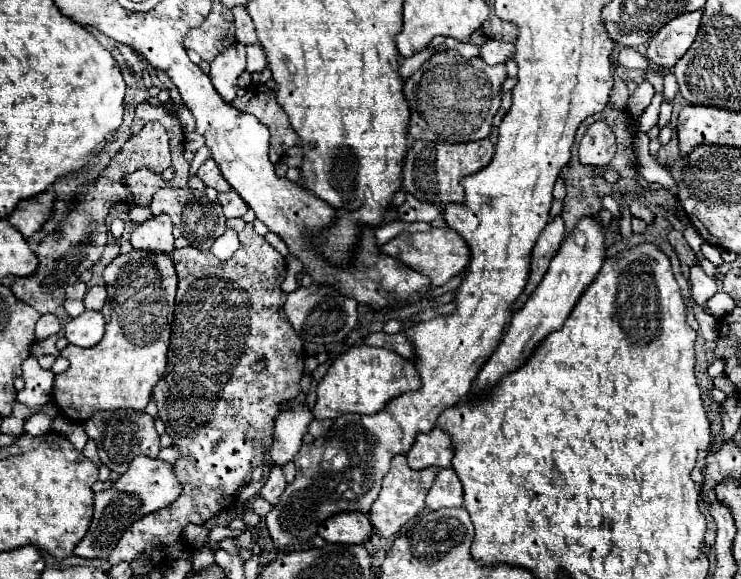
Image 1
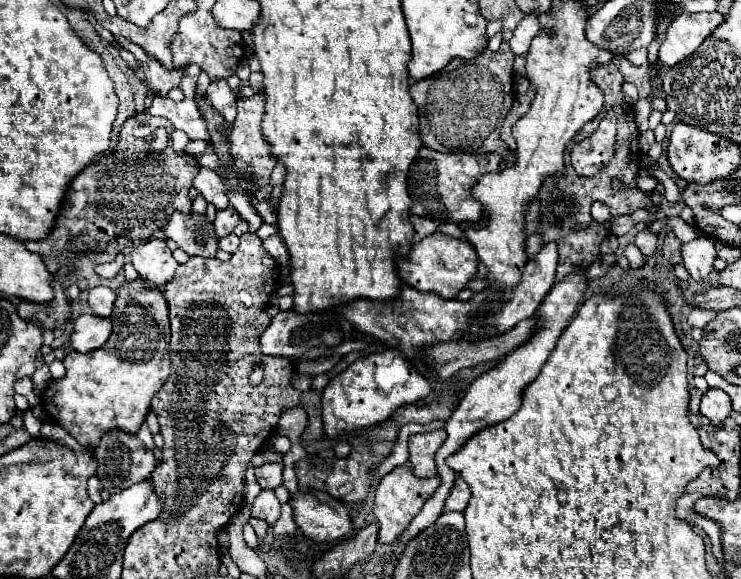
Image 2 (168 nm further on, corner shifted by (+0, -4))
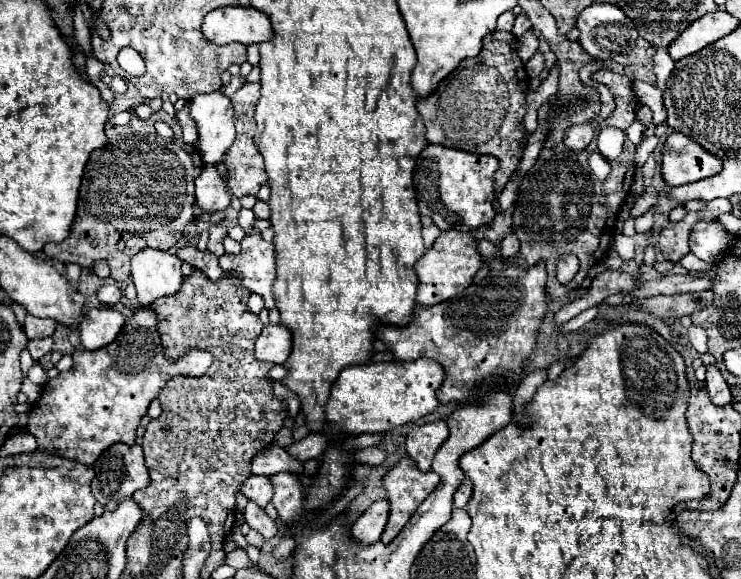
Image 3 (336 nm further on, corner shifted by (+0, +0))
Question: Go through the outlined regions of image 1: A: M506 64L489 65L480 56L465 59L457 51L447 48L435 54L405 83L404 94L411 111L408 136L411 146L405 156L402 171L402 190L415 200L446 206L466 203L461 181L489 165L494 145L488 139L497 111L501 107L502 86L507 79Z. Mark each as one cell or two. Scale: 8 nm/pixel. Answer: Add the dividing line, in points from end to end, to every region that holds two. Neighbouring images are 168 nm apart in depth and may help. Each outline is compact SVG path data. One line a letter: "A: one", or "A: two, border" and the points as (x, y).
A: two, border (487, 138), (450, 143), (424, 139), (414, 139), (411, 141)

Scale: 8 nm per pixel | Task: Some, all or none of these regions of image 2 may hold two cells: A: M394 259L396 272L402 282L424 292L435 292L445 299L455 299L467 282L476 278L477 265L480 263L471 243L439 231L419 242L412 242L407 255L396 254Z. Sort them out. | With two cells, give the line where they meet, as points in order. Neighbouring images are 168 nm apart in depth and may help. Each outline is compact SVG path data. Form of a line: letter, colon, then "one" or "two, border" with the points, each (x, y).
A: one

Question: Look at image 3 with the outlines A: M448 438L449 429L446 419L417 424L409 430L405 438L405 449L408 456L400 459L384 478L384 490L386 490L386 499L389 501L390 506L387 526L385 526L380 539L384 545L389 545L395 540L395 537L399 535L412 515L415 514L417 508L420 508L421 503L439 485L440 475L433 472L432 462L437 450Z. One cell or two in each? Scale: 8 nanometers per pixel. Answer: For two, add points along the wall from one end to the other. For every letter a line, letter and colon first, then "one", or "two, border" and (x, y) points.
A: two, border (407, 456), (421, 470), (432, 470)

